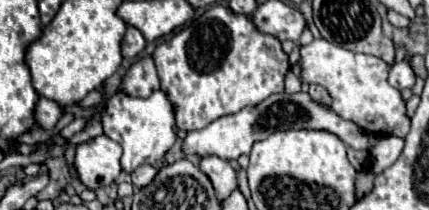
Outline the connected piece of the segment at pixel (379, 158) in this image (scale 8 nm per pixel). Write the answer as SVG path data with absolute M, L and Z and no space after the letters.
M388 135L384 139L378 141L378 145L370 151L370 171L374 175L378 175L380 171L384 171L386 167L390 167L402 153L404 149L404 139L396 137L396 135Z

